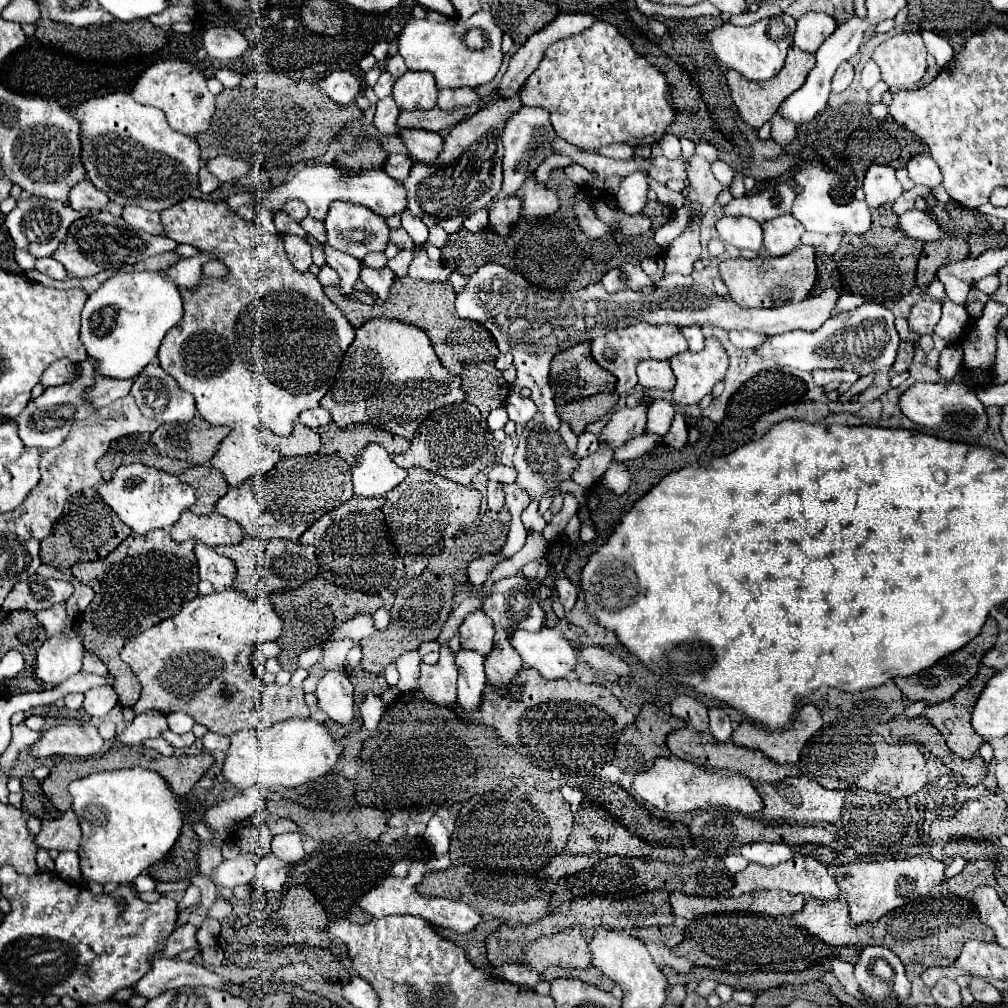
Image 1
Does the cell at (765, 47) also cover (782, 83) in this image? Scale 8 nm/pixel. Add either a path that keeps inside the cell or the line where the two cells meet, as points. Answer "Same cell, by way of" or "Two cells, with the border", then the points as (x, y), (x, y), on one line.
Two cells, with the border (727, 70), (737, 71), (740, 75), (753, 82), (770, 80), (784, 66), (788, 50), (793, 45)

